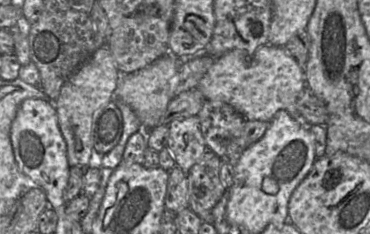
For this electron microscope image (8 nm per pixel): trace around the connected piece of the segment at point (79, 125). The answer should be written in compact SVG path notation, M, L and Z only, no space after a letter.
M107 45L98 48L62 86L55 108L58 124L67 145L70 167L100 166L100 156L94 150L93 123L96 112L114 99L115 89L120 78L111 51Z

